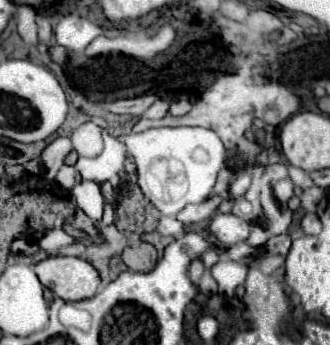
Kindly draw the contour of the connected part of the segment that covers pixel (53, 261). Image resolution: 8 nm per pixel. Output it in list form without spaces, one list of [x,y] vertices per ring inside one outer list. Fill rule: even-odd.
[[[46,258],[34,266],[40,282],[66,302],[88,300],[100,286],[100,272],[84,258]]]

